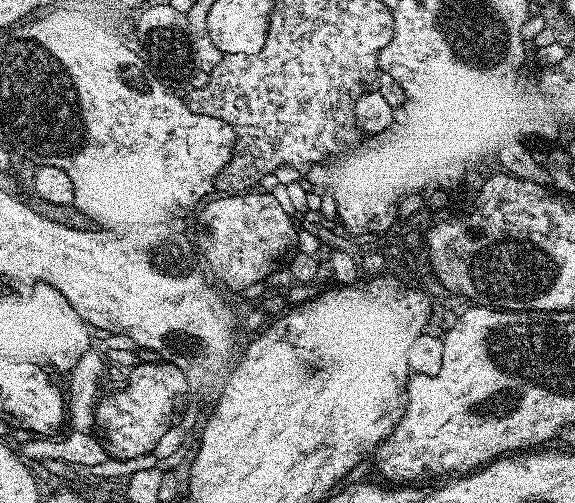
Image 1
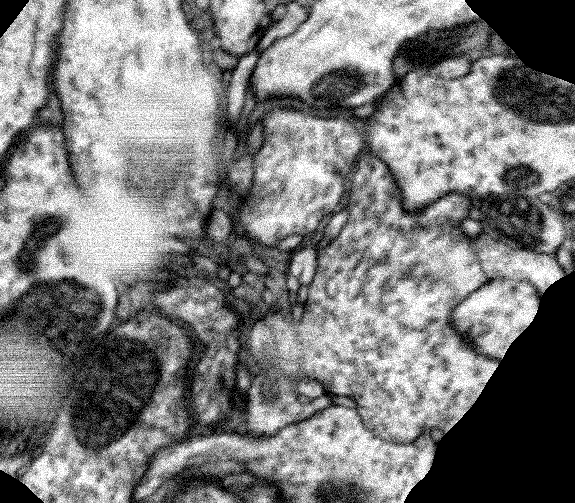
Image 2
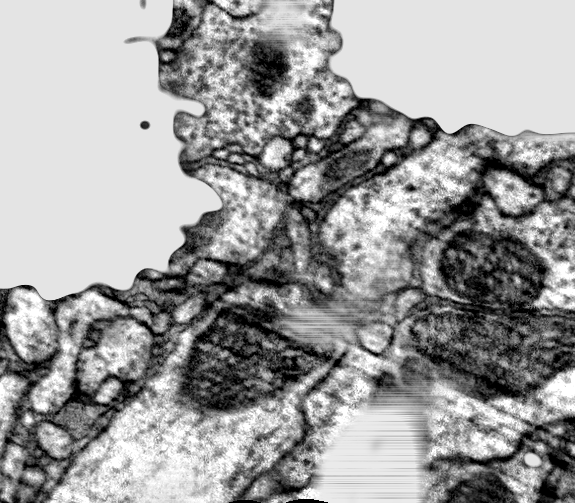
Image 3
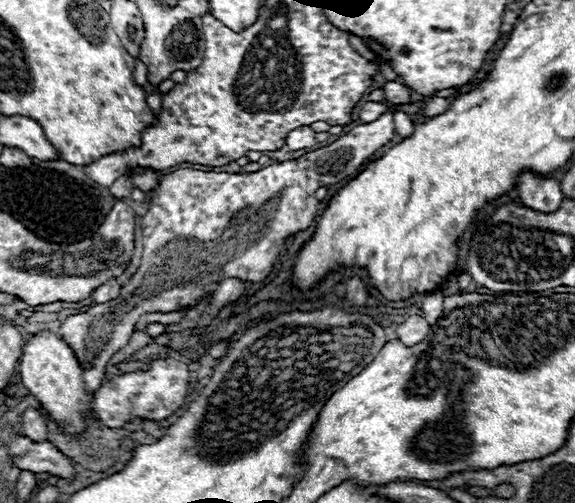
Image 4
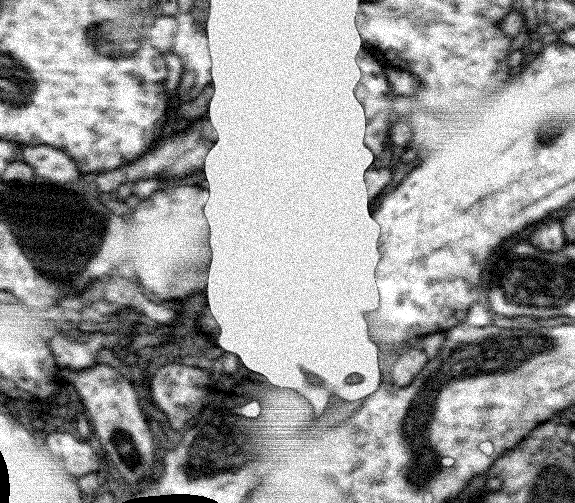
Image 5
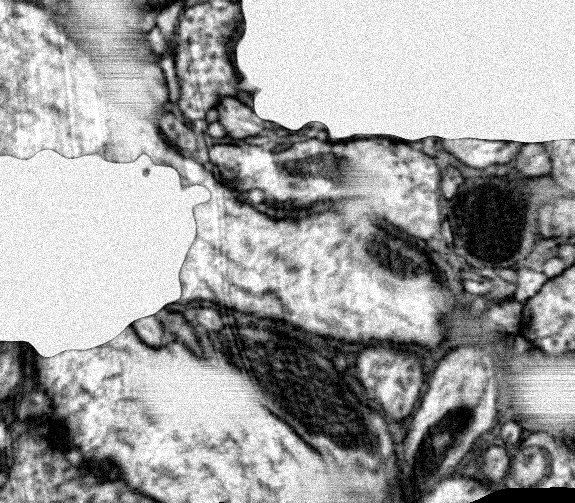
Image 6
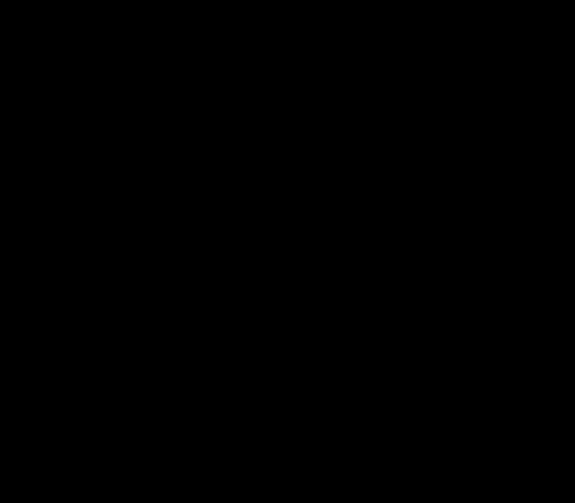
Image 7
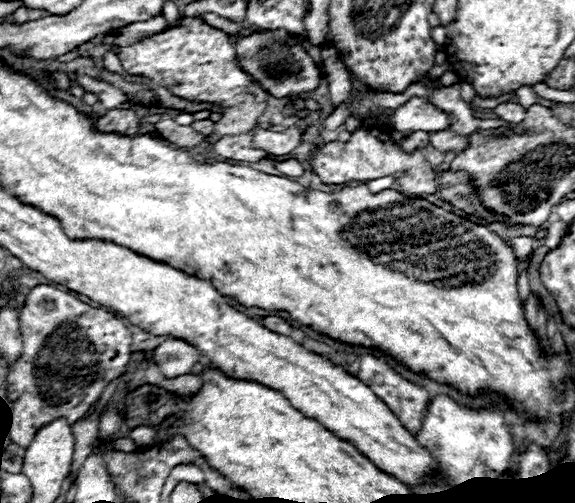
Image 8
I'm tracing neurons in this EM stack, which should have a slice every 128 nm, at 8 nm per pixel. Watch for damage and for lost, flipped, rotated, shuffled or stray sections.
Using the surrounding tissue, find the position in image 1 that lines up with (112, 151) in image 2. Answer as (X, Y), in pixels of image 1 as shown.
(337, 414)

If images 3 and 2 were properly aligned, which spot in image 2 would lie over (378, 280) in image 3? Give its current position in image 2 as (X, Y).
(159, 286)

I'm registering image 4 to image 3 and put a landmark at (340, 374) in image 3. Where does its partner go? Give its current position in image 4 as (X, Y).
(378, 368)

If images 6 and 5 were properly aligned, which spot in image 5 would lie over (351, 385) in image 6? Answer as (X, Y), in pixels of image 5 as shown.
(219, 409)

